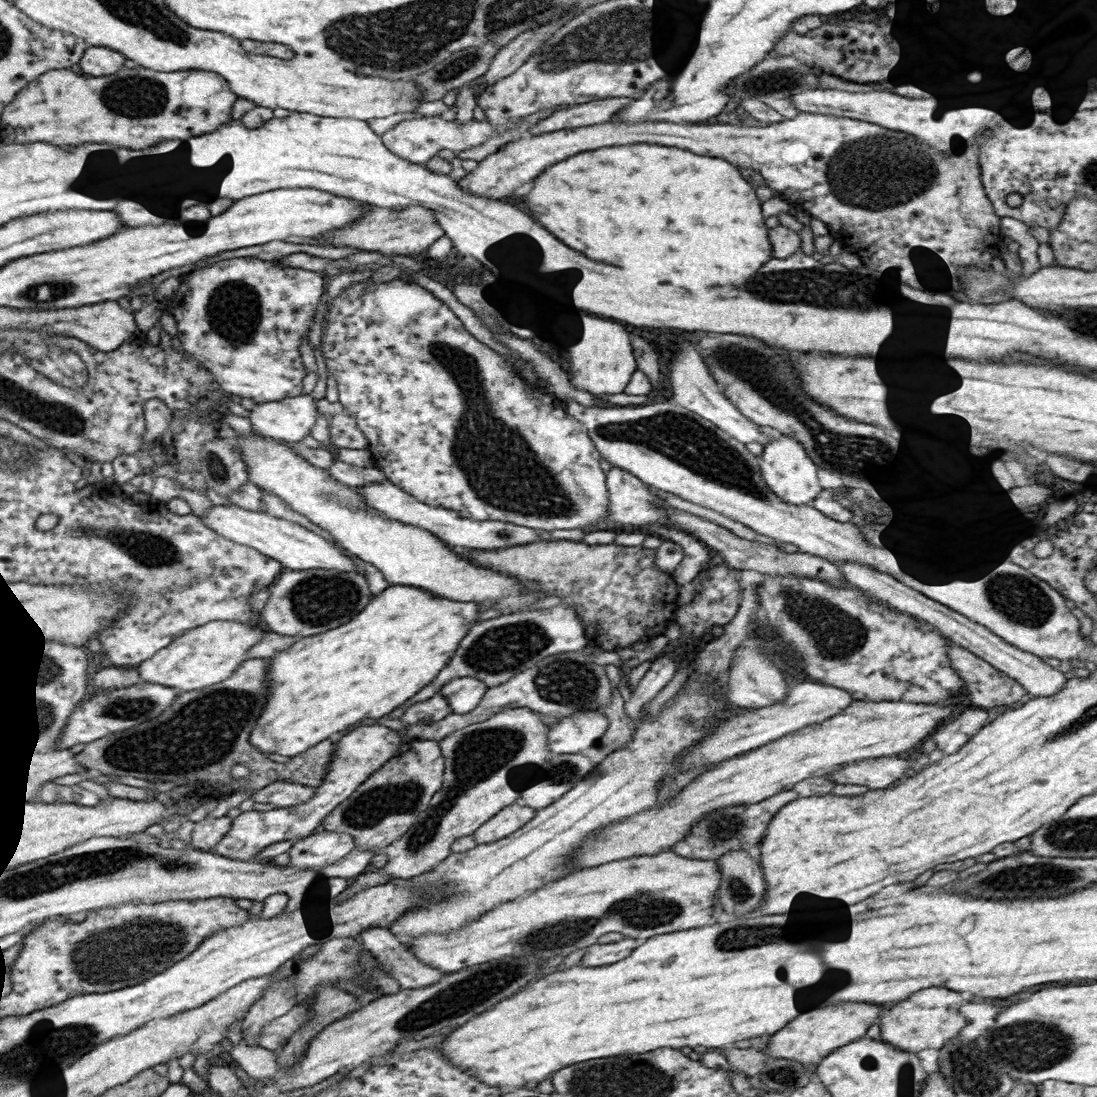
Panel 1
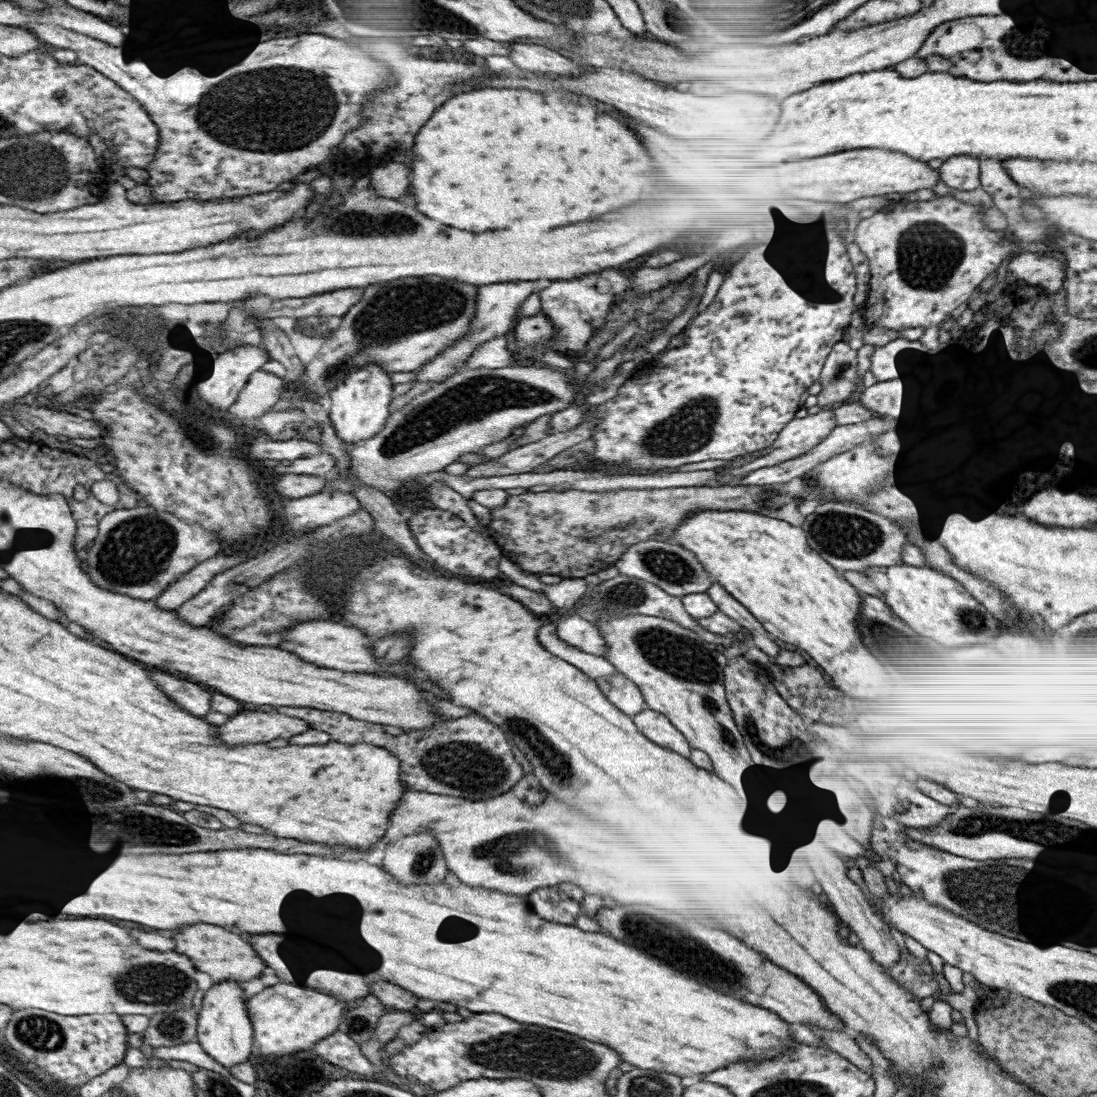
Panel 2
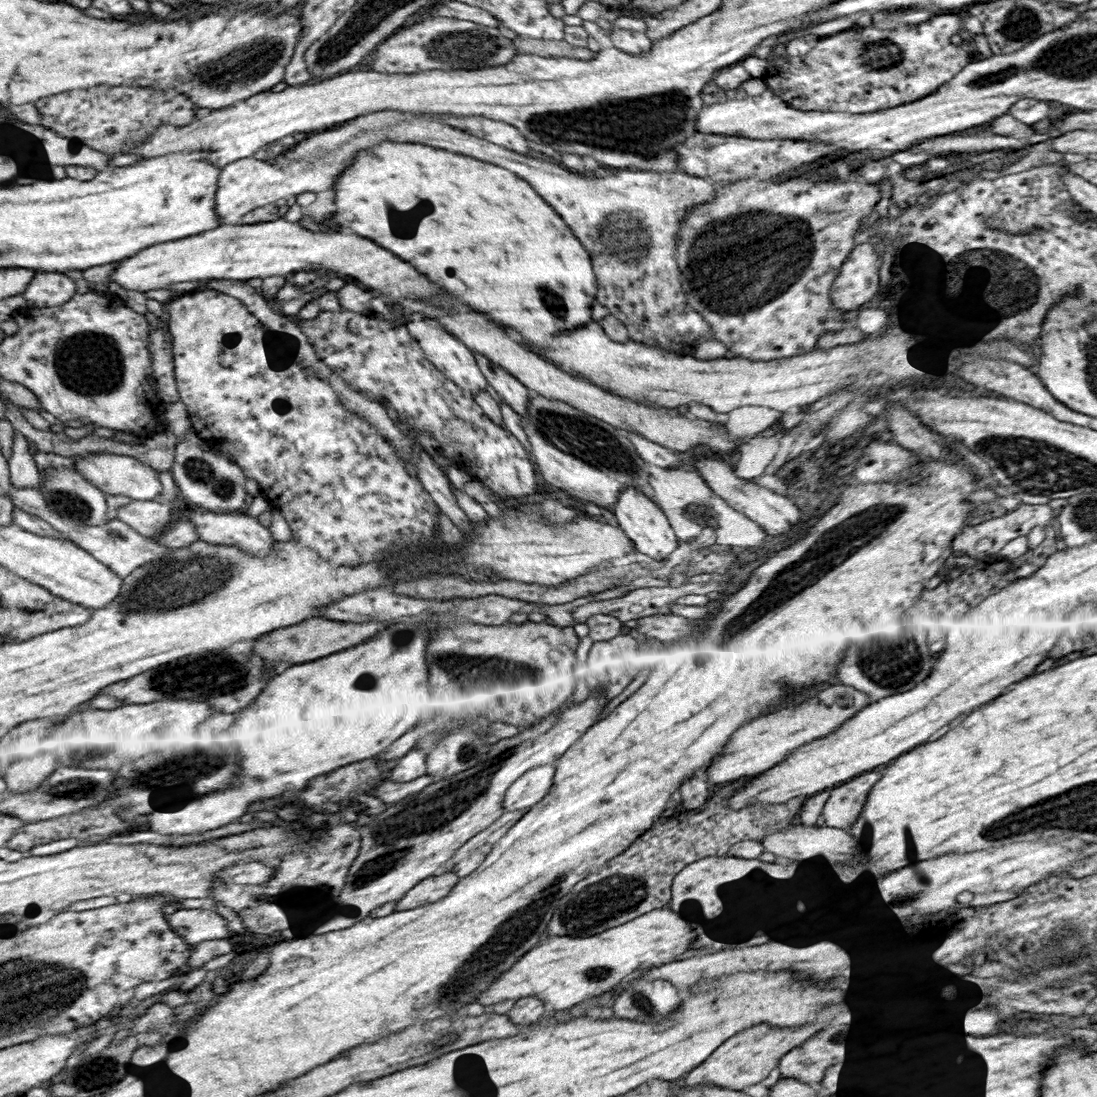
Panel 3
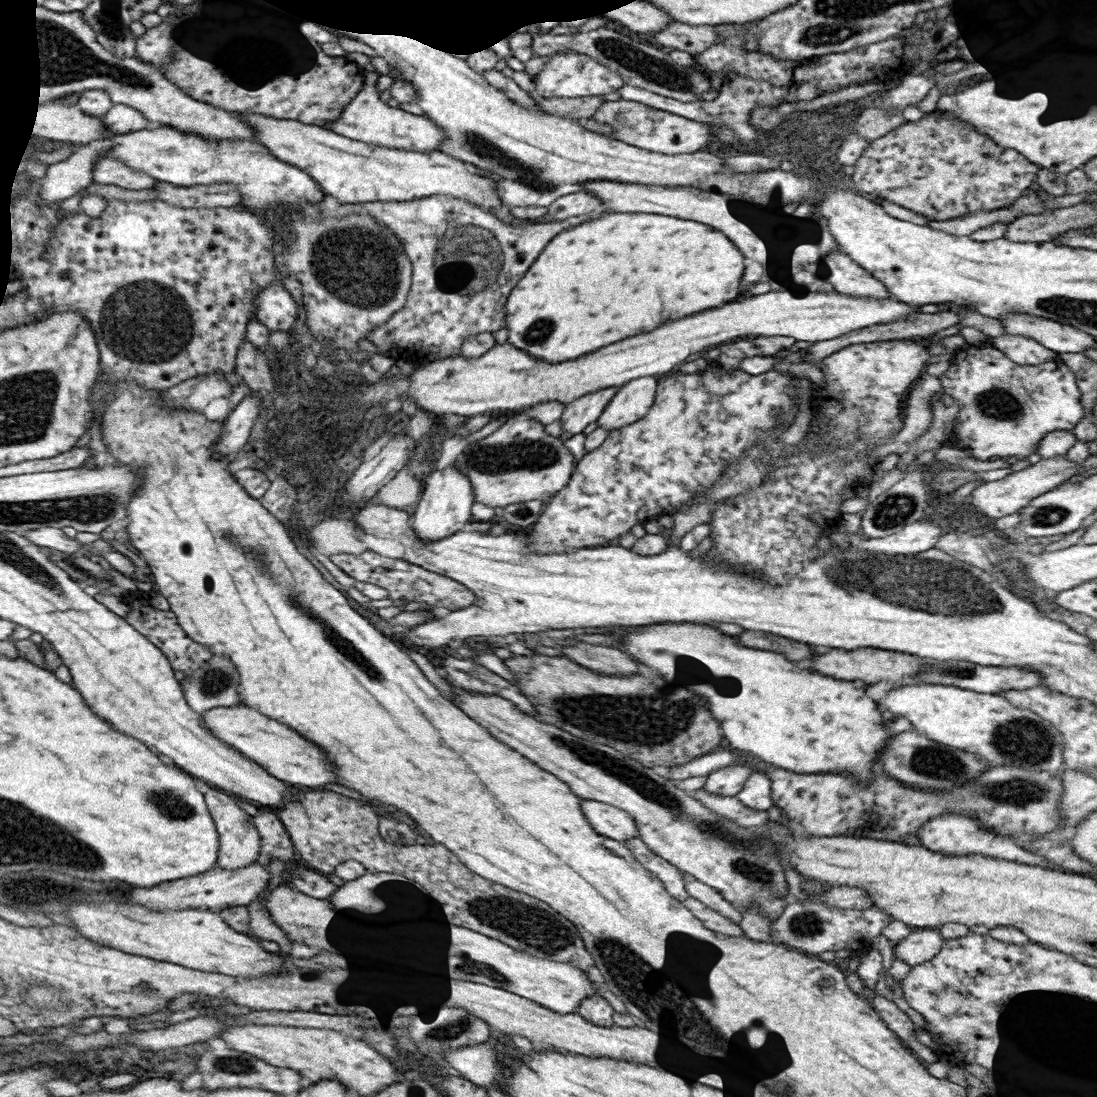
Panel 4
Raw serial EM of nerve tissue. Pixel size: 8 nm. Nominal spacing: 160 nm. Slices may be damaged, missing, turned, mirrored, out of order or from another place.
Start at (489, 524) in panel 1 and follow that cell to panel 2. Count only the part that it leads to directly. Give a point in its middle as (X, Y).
(799, 436)

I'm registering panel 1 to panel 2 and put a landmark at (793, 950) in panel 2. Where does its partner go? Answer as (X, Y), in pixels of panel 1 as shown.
(378, 985)

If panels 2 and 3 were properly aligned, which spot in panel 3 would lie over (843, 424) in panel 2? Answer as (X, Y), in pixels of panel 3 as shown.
(214, 545)

